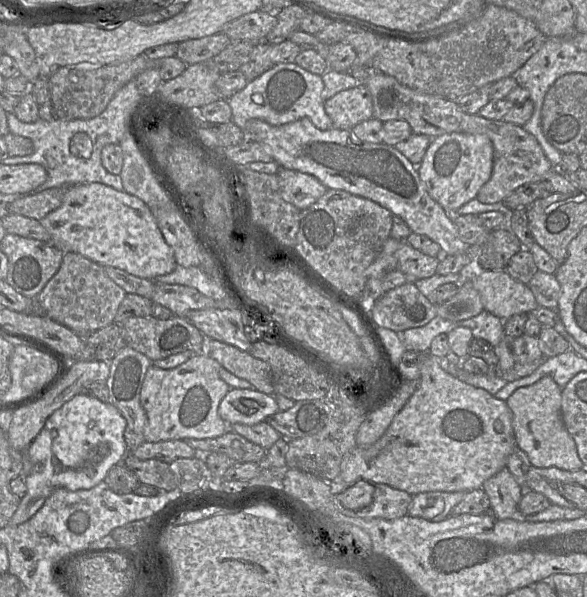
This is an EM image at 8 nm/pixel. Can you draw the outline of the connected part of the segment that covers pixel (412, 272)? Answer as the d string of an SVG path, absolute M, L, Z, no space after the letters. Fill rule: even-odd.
M405 241L397 251L397 261L397 270L415 282L435 275L440 258L425 255Z

